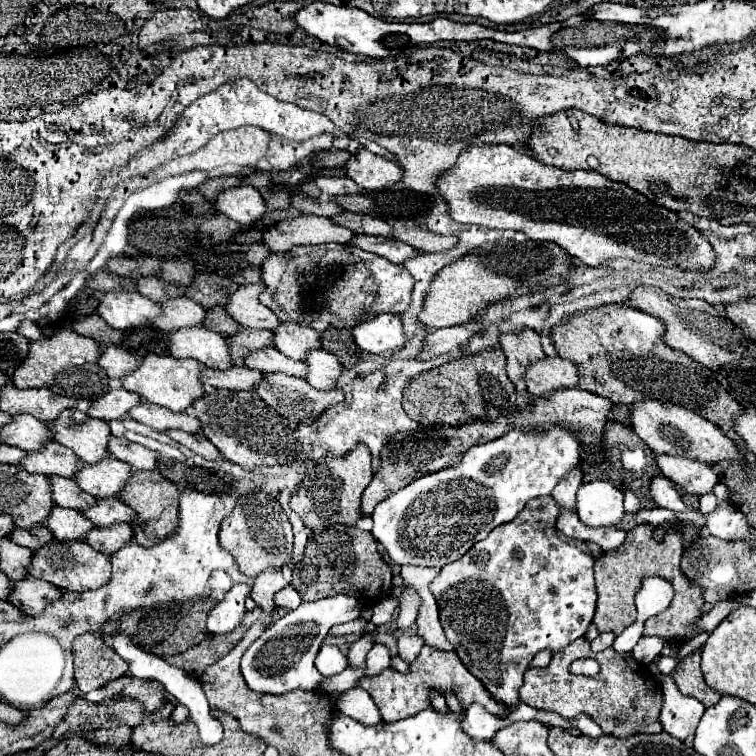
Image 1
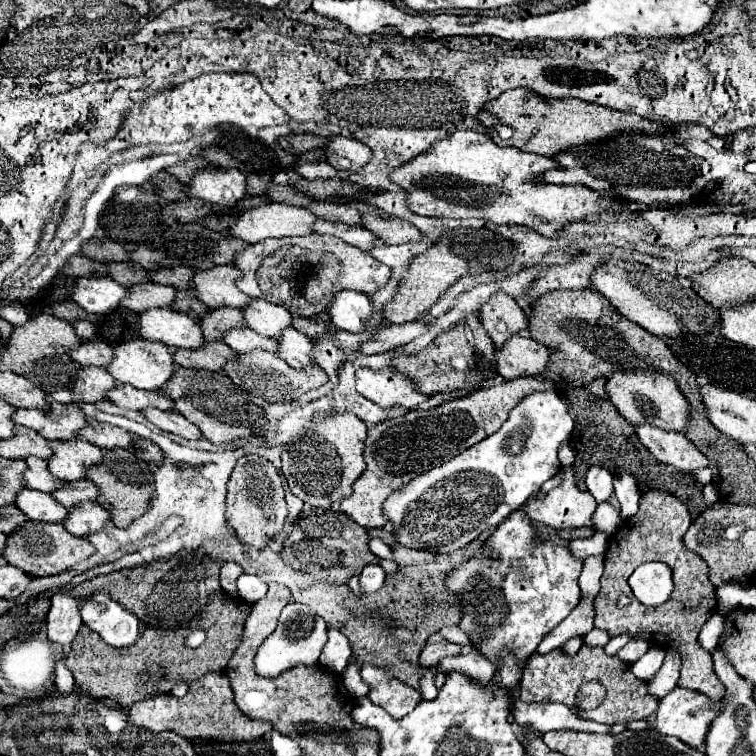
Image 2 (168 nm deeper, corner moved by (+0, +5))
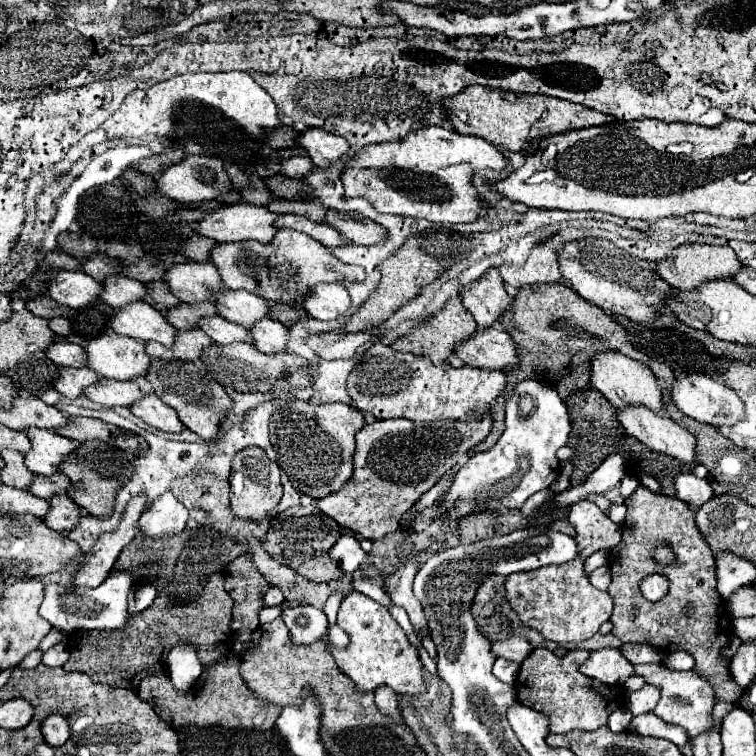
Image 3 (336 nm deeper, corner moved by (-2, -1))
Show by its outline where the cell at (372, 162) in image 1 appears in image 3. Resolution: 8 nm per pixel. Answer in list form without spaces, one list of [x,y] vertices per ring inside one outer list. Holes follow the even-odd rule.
[[[312,127],[298,135],[298,145],[308,153],[316,167],[328,167],[348,151],[348,141],[340,135]]]

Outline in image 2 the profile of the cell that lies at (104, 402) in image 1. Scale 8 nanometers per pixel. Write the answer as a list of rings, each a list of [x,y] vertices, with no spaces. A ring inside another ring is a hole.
[[[84,367],[76,377],[72,389],[76,403],[98,403],[108,399],[106,393],[116,387],[114,377],[102,367]]]

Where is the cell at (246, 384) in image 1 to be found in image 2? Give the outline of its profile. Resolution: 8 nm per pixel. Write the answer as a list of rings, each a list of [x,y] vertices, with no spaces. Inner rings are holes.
[[[222,341],[206,343],[200,349],[174,349],[174,361],[186,369],[224,371],[224,365],[232,359],[236,359],[236,353]]]

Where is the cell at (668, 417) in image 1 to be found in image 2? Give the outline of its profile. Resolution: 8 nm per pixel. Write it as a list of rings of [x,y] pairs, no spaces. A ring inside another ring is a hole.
[[[626,371],[626,373],[614,373],[606,383],[608,397],[612,405],[620,411],[620,415],[626,417],[632,425],[644,425],[652,423],[658,429],[664,431],[676,431],[686,433],[688,419],[692,413],[692,407],[688,405],[686,397],[680,393],[676,381],[666,375],[652,375],[650,371]]]

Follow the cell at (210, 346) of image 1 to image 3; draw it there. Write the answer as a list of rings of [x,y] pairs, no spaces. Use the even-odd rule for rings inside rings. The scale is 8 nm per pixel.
[[[144,301],[128,303],[126,307],[116,309],[108,325],[118,335],[128,335],[138,341],[158,341],[166,347],[170,347],[176,337],[176,329],[166,323],[164,315]]]

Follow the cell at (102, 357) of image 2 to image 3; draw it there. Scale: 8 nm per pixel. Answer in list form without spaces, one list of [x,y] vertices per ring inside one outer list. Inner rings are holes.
[[[54,341],[54,345],[48,347],[46,357],[50,357],[50,361],[54,361],[56,365],[66,365],[66,367],[86,367],[88,365],[88,357],[84,349],[68,341]]]

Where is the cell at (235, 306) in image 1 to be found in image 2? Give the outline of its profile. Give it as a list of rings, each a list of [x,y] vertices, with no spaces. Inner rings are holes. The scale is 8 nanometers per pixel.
[[[214,267],[208,271],[198,271],[194,277],[196,297],[206,303],[210,309],[218,307],[234,307],[244,309],[252,297],[240,293],[236,281],[240,279],[240,271],[236,267]]]

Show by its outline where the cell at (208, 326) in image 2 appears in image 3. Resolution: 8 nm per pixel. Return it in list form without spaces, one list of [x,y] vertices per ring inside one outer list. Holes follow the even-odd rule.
[[[210,301],[206,303],[180,303],[178,307],[164,311],[166,321],[170,325],[174,325],[176,329],[196,329],[198,319],[206,317],[206,315],[216,315],[216,309]]]

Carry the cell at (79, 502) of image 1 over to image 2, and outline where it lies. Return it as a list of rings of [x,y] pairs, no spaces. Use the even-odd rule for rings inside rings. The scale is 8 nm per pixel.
[[[28,457],[26,463],[28,463],[28,469],[24,471],[24,479],[30,489],[38,489],[42,493],[54,493],[56,489],[60,489],[64,485],[64,481],[60,481],[58,477],[52,477],[52,473],[48,473],[46,461],[42,461],[38,457]]]

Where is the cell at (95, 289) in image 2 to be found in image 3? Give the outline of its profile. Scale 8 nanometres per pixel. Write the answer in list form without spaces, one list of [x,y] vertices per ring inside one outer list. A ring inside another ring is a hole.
[[[58,271],[48,285],[48,295],[68,307],[80,309],[98,299],[102,285],[84,271]]]

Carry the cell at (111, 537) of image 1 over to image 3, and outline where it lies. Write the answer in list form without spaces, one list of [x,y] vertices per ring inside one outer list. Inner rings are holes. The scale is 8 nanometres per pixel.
[[[58,495],[58,499],[50,499],[48,503],[50,503],[50,511],[42,519],[46,527],[62,533],[78,523],[80,507],[68,495]]]

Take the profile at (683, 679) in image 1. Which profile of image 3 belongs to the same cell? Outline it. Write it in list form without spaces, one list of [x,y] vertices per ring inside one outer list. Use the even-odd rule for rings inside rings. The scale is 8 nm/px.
[[[646,487],[638,489],[626,499],[626,519],[622,523],[622,541],[608,553],[608,565],[612,569],[612,585],[608,593],[614,599],[614,611],[610,621],[614,623],[614,635],[624,643],[650,643],[664,653],[688,651],[696,659],[694,671],[710,679],[716,701],[738,701],[742,689],[730,675],[730,661],[722,659],[722,647],[733,634],[732,621],[726,613],[726,603],[716,591],[714,557],[708,543],[702,539],[694,511],[680,503],[676,497],[652,493]],[[658,541],[666,541],[676,553],[676,573],[670,565],[658,565],[652,561],[652,549]],[[646,575],[664,575],[670,581],[664,599],[652,603],[646,601],[638,589],[638,581]],[[634,607],[638,613],[634,615]],[[690,609],[690,613],[688,613]]]

